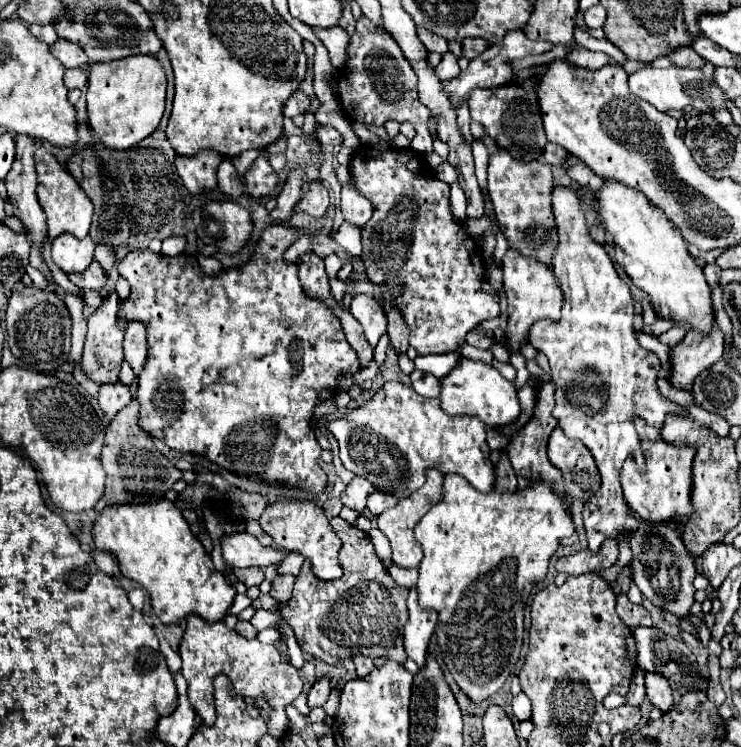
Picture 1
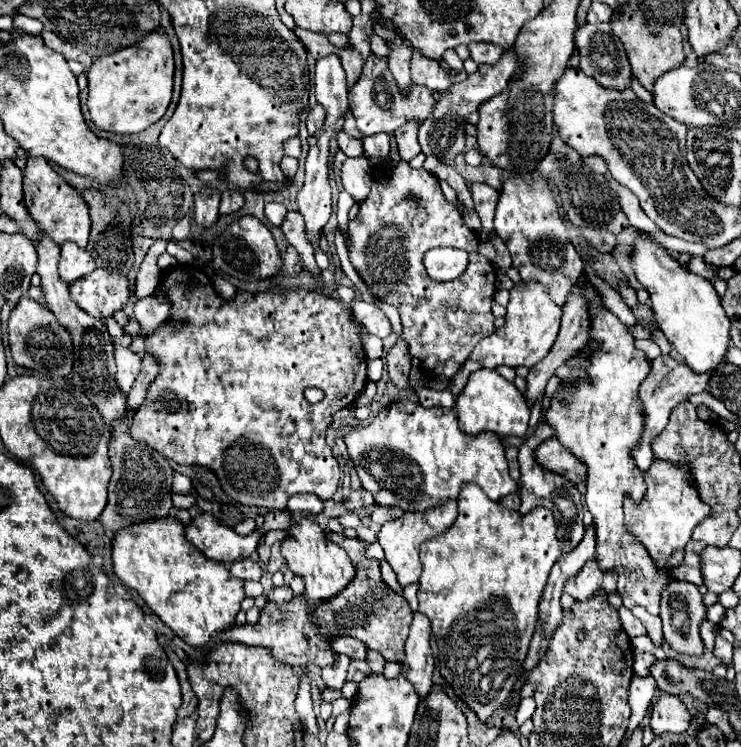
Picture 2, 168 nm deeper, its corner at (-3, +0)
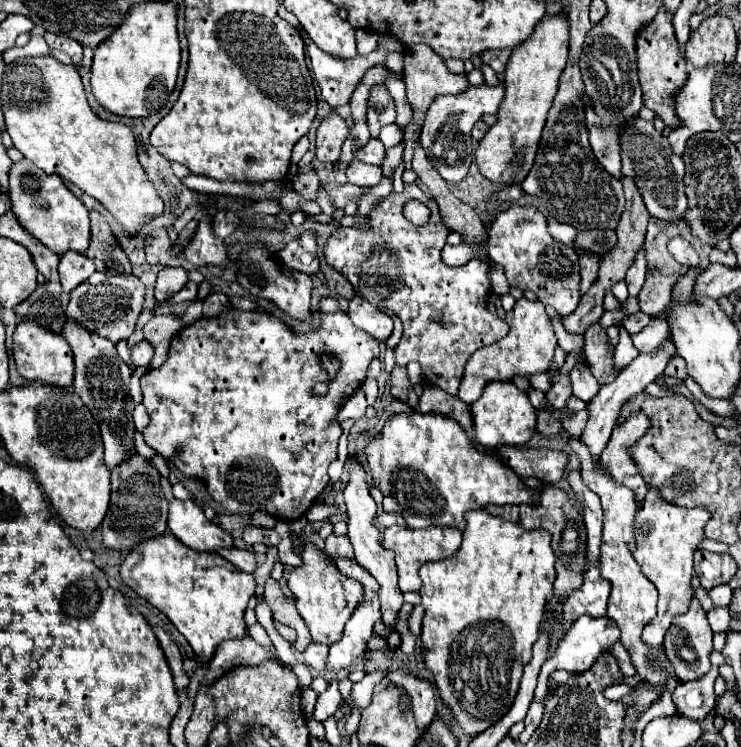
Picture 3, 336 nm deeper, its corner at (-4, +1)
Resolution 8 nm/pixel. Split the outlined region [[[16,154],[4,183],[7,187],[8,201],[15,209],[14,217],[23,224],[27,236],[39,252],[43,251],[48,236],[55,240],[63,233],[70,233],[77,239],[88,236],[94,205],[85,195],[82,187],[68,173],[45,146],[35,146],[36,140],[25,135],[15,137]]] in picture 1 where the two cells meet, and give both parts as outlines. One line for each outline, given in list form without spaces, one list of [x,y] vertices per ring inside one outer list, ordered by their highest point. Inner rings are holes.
[[[19,135],[15,137],[16,154],[11,169],[6,175],[4,183],[7,187],[8,201],[10,201],[15,209],[14,217],[17,217],[23,224],[27,236],[36,247],[39,248],[39,252],[43,251],[45,243],[48,238],[48,227],[46,213],[43,211],[41,204],[38,203],[38,197],[36,193],[37,174],[34,166],[34,154],[36,151],[36,140],[30,139],[25,135]]]
[[[45,146],[36,147],[34,166],[38,183],[36,193],[38,203],[46,213],[48,236],[52,240],[63,233],[70,233],[77,239],[87,237],[94,212],[94,205],[89,196],[85,195],[79,183],[68,173],[66,166],[61,164]]]

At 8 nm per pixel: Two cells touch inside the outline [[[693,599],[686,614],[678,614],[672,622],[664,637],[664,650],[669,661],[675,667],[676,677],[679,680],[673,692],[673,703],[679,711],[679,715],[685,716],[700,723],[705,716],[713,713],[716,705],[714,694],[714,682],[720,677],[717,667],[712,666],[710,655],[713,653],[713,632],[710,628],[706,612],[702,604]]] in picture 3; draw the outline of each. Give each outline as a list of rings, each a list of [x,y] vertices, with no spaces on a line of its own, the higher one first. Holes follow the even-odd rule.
[[[693,599],[686,614],[678,614],[672,622],[664,637],[664,650],[669,657],[669,661],[675,667],[676,677],[680,682],[699,680],[710,673],[712,664],[710,655],[713,653],[713,632],[710,628],[706,612],[701,607],[702,604],[697,599]]]
[[[712,666],[710,673],[704,678],[694,681],[680,682],[673,692],[673,703],[679,715],[700,723],[705,716],[713,713],[716,705],[714,682],[720,677],[717,667]]]

